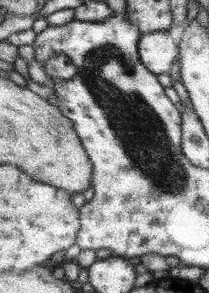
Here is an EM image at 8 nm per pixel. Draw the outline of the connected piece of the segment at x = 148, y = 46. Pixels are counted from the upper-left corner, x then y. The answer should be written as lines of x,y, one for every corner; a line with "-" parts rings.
168,30
142,35
139,43
142,63
156,75
170,73
180,54
178,41

